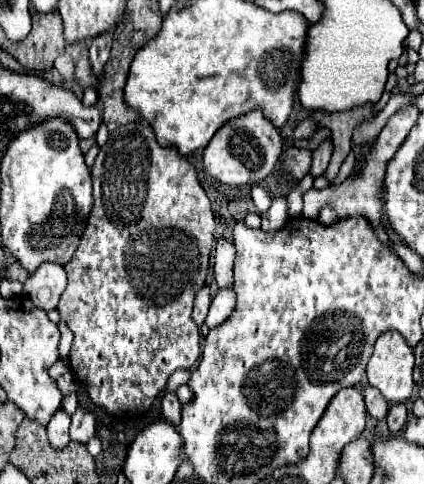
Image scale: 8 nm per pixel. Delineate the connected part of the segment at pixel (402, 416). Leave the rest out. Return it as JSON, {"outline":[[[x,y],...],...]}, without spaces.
{"outline":[[[391,404],[389,414],[387,414],[387,426],[389,426],[391,434],[399,434],[405,424],[407,424],[407,408],[405,408],[405,404]]]}

